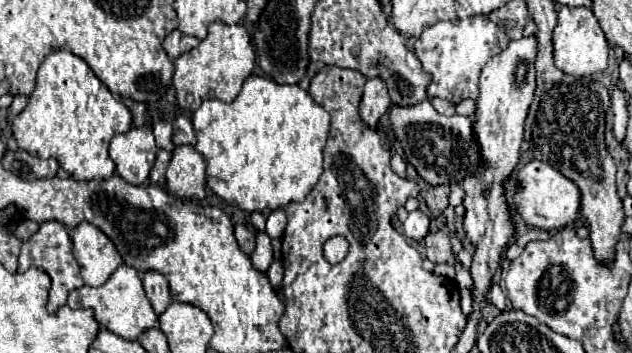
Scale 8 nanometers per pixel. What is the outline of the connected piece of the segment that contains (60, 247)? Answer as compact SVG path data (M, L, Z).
M49 220L49 222L43 222L39 226L39 230L23 242L21 246L21 254L19 254L19 272L27 272L29 268L43 268L49 276L51 276L51 292L49 292L49 304L47 304L47 310L51 314L55 314L61 306L67 304L67 296L71 290L75 288L81 288L85 282L79 274L79 264L73 256L73 244L71 244L71 236L67 232L67 228L55 220Z

